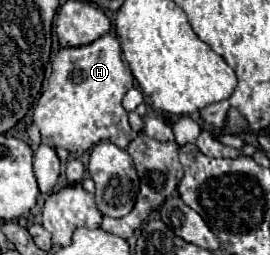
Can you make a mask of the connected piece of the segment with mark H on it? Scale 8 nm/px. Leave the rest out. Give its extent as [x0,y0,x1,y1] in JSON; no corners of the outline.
[34,34,134,156]

